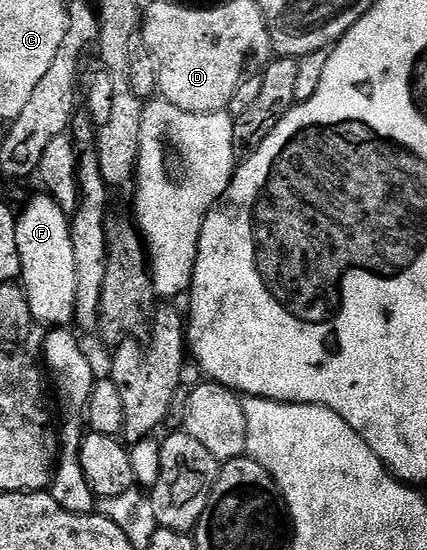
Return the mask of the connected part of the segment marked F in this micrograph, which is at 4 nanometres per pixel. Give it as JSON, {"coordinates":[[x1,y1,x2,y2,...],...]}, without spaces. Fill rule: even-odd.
{"coordinates":[[39,193,17,216,16,238,20,276,33,322,43,327,68,327,75,313,74,249,69,214,47,193]]}

